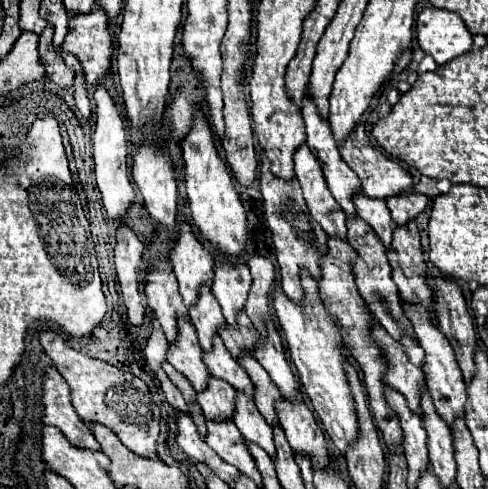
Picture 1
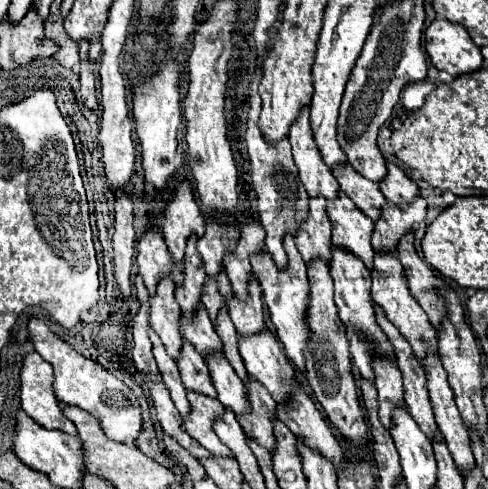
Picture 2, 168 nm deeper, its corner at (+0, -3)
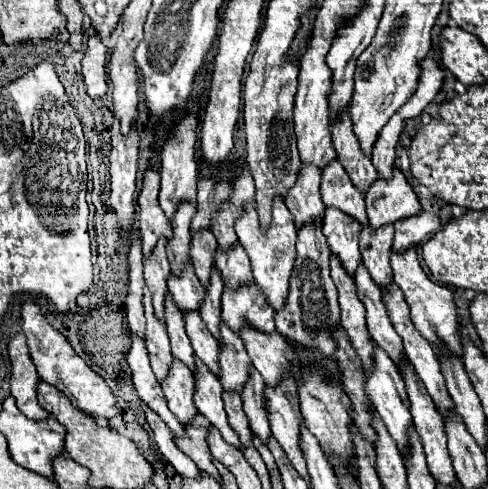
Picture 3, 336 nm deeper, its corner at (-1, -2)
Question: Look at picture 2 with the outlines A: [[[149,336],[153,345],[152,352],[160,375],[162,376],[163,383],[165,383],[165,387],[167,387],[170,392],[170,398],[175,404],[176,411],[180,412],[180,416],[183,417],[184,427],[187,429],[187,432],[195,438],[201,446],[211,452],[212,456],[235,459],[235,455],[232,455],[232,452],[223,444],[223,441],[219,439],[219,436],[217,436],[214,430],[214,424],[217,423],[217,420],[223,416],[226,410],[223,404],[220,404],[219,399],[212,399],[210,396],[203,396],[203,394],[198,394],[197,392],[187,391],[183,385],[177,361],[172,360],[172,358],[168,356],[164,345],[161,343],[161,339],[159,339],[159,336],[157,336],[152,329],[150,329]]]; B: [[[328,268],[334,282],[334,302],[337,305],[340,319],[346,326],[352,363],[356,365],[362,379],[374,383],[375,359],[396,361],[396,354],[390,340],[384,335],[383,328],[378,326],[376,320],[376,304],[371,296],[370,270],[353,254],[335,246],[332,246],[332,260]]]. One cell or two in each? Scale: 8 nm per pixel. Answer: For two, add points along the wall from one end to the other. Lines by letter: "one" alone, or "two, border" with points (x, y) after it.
A: two, border (187, 391), (186, 398), (190, 405), (190, 411), (183, 418)
B: one

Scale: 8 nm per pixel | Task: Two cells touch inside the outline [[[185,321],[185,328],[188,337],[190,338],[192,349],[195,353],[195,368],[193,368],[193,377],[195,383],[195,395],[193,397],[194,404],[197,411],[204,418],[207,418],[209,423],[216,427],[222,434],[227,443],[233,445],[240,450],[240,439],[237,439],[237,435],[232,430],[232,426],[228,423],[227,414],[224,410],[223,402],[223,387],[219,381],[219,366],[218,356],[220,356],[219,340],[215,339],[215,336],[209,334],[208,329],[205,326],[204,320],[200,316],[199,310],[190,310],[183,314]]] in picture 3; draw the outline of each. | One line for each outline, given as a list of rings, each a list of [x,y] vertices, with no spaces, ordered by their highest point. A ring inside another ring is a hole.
[[[190,310],[183,314],[185,328],[190,338],[195,356],[201,359],[213,375],[219,376],[218,356],[220,356],[219,340],[209,334],[199,310]]]
[[[195,358],[195,368],[193,368],[195,383],[195,395],[193,397],[197,411],[209,423],[216,427],[227,443],[240,450],[240,439],[232,430],[228,423],[227,414],[224,410],[223,387],[220,384],[219,376],[213,375],[208,367],[203,365],[200,358]]]

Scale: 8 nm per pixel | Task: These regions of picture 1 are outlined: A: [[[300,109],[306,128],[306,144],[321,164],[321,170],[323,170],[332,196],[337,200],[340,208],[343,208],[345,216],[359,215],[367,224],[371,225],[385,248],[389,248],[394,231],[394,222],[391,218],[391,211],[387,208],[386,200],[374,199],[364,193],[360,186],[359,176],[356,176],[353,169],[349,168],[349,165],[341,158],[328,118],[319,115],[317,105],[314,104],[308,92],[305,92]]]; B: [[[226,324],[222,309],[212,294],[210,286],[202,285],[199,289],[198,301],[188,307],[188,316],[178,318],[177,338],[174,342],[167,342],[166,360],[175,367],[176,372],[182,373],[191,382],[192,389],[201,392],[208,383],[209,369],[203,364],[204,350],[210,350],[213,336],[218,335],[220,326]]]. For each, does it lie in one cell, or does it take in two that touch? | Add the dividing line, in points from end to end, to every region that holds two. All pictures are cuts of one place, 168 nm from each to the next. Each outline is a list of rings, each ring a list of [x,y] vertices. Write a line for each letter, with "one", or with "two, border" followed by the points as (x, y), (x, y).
A: two, border (361, 187), (352, 197), (356, 214)
B: two, border (187, 317), (194, 326), (199, 345), (204, 349)

